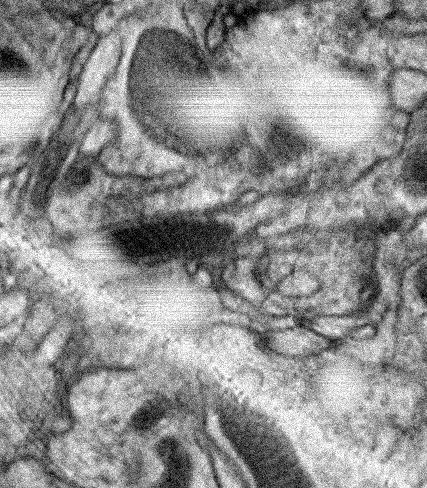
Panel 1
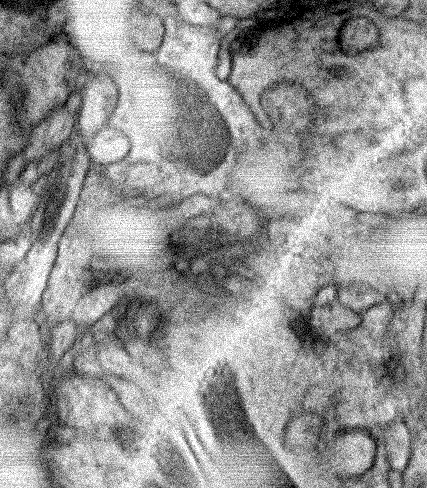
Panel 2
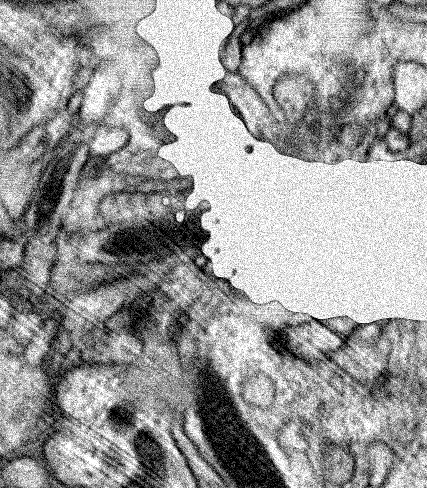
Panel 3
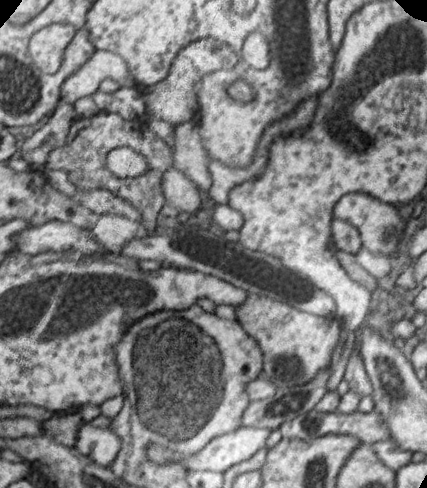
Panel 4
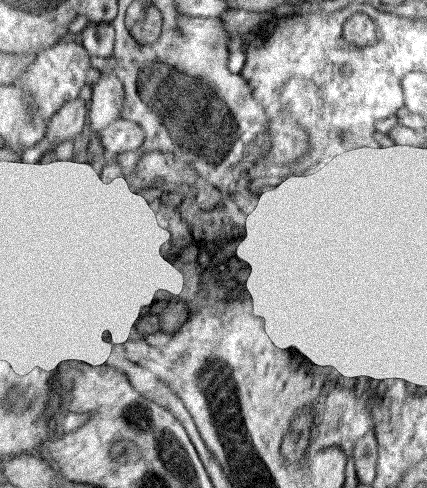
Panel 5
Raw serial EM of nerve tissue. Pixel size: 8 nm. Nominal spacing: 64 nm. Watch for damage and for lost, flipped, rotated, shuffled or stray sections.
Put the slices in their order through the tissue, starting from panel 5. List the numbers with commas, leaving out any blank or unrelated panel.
5, 2, 3, 1, 4

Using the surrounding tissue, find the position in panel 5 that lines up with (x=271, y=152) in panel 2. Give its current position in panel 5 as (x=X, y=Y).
(x=278, y=145)

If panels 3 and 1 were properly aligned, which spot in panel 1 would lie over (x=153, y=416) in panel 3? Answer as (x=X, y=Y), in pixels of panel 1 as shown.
(x=176, y=422)

